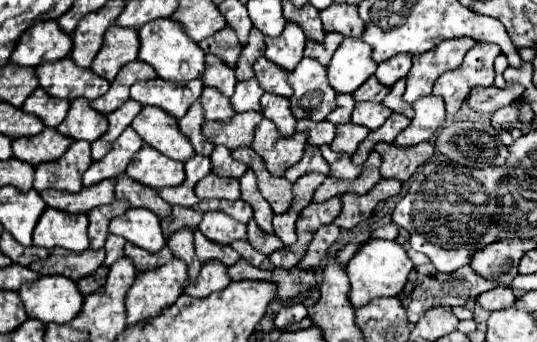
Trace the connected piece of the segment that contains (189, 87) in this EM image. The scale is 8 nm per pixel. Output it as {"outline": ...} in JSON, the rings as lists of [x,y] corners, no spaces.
{"outline":[[[153,79],[149,83],[135,83],[131,87],[131,99],[143,107],[161,107],[167,115],[179,121],[199,99],[201,91],[201,79],[193,79],[189,83],[165,83],[163,79]]]}

